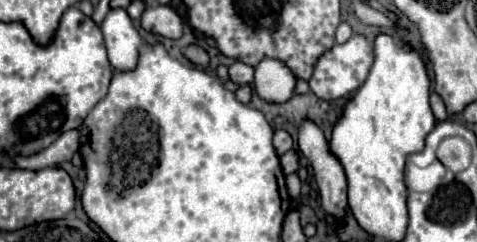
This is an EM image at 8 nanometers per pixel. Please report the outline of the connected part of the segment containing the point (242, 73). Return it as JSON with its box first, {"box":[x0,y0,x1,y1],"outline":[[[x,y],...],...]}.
{"box":[229,62,253,86],"outline":[[[233,62],[233,64],[229,66],[229,78],[231,78],[235,84],[239,84],[239,86],[251,84],[251,82],[253,82],[253,68],[247,66],[245,62]]]}

